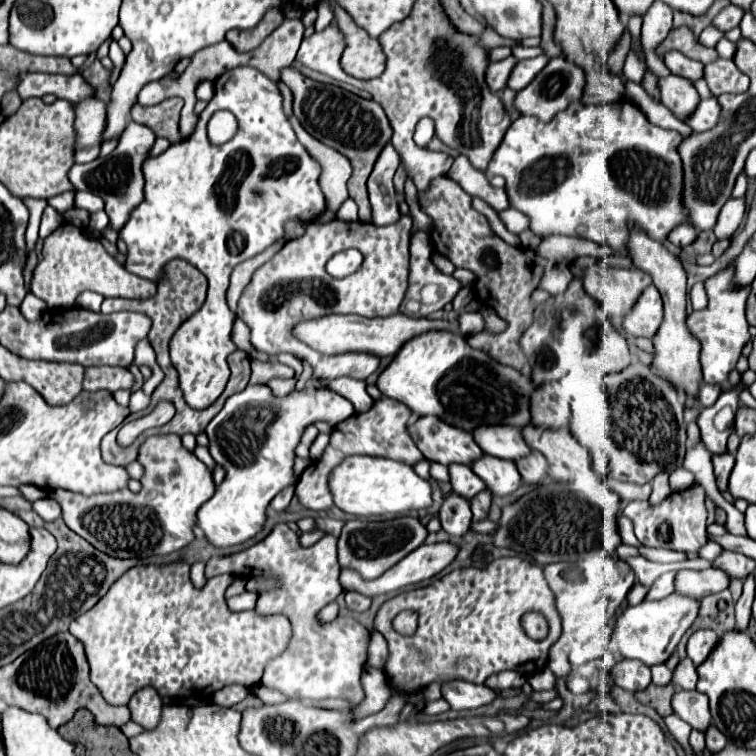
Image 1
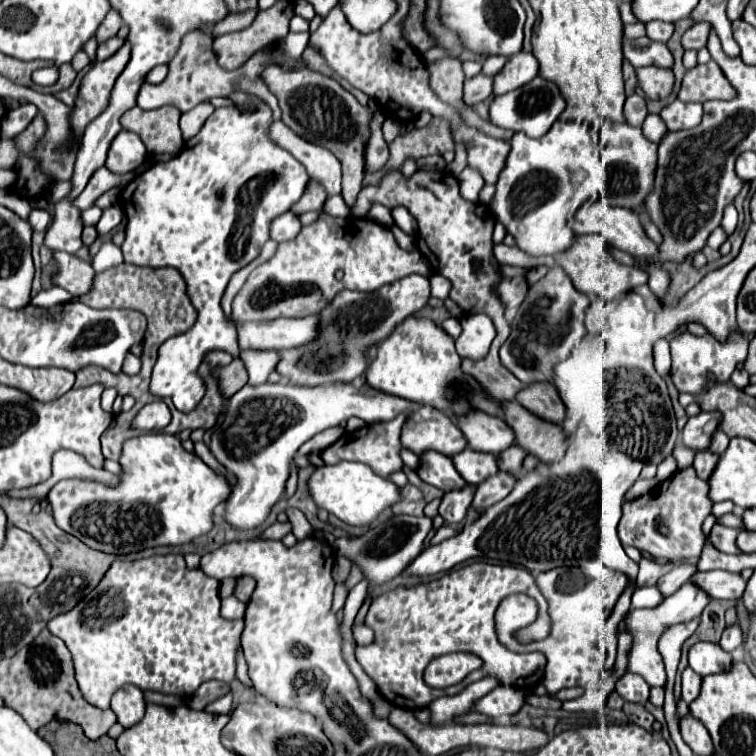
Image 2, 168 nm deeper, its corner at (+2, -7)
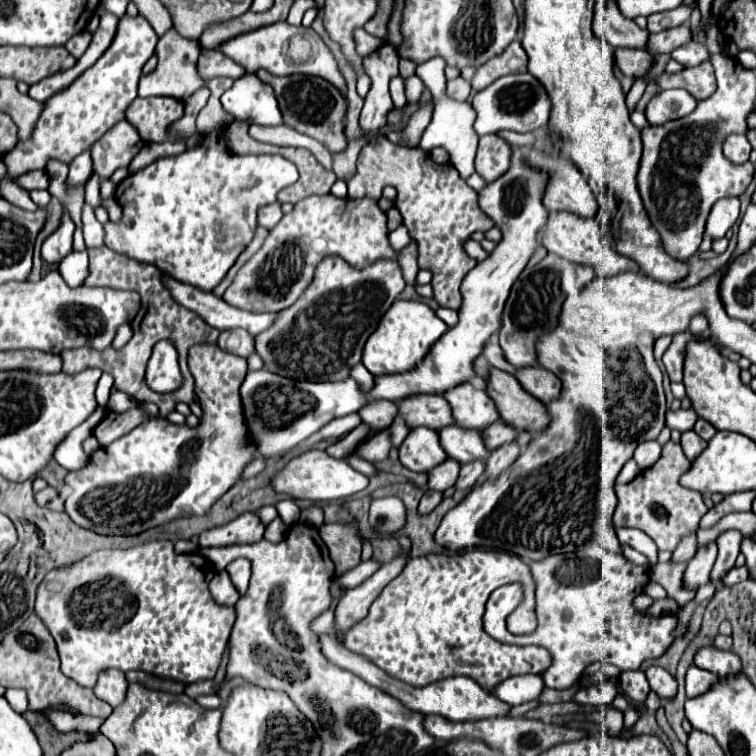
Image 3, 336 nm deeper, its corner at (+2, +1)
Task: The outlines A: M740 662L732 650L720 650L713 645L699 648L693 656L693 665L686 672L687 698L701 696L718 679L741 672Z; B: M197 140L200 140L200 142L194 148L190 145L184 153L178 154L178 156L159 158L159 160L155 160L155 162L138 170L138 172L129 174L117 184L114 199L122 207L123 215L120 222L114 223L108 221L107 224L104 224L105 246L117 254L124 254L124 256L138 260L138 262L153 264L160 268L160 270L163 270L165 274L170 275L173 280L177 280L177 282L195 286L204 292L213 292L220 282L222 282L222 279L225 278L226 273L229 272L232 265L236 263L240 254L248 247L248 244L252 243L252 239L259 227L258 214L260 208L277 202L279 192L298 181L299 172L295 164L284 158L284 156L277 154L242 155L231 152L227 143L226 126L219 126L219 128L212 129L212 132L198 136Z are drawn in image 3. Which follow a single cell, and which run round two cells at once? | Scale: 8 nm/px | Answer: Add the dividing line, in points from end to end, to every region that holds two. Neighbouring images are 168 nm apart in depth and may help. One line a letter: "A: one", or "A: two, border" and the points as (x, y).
A: two, border (693, 665), (707, 669), (719, 678)
B: one

